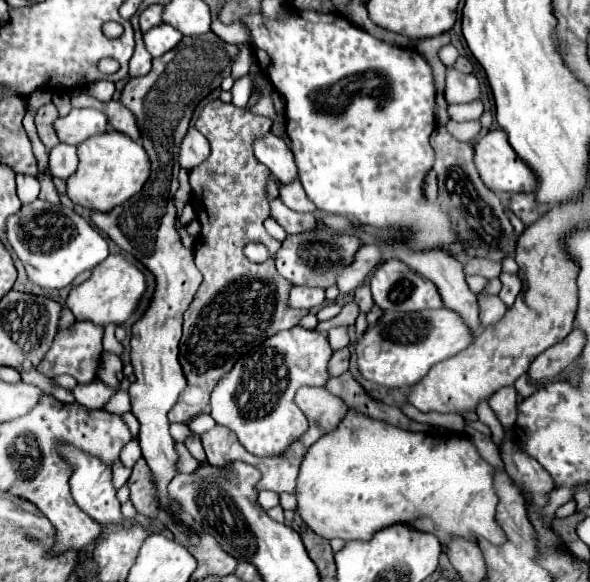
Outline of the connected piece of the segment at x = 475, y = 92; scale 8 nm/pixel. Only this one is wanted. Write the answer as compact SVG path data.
M448 68L446 72L446 100L448 104L472 102L480 98L480 84L474 74L456 72L456 68Z

